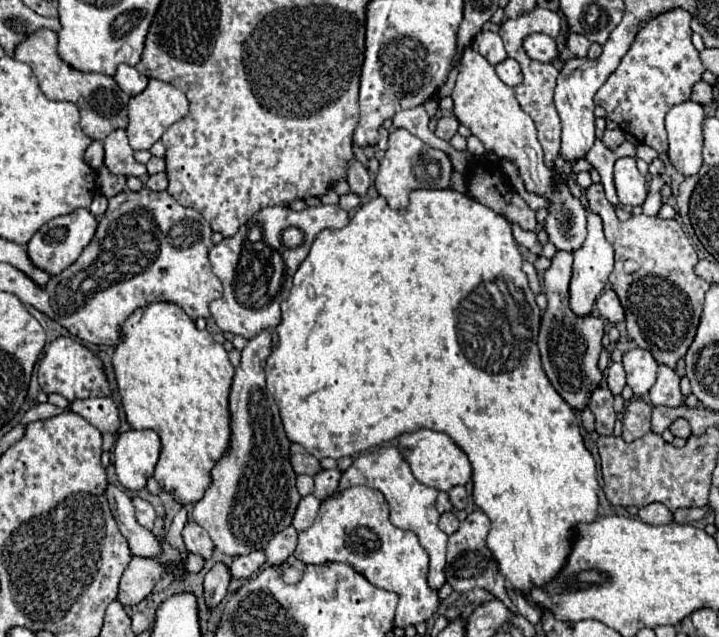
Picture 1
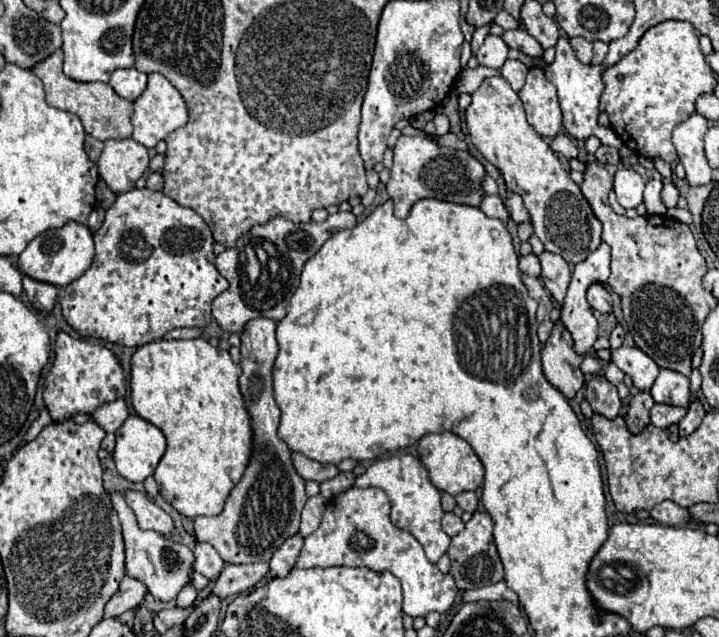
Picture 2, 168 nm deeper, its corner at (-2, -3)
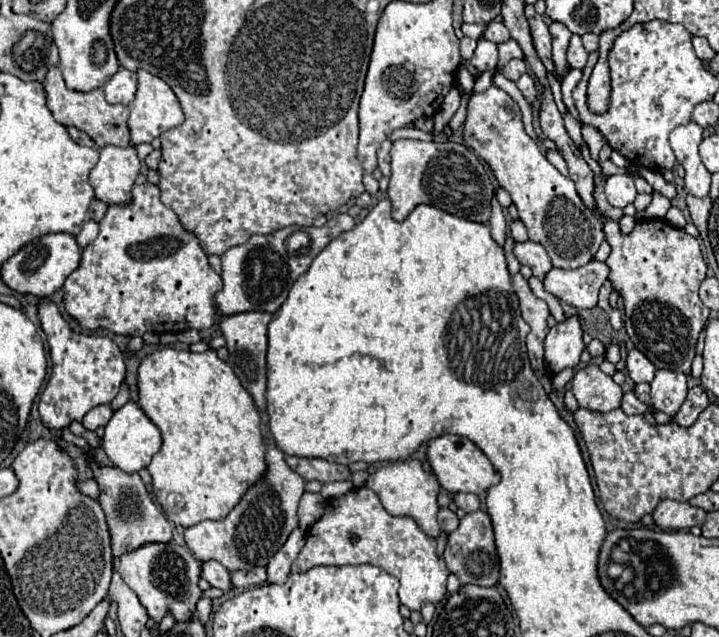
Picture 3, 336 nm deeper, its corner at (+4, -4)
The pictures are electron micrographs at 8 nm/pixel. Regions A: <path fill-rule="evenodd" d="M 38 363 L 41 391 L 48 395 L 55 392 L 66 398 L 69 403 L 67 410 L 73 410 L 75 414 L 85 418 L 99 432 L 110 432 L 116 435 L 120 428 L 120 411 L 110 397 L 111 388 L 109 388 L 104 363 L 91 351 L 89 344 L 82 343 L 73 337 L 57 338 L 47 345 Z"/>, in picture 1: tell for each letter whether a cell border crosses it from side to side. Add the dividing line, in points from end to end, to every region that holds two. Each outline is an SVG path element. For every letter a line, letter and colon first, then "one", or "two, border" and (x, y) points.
A: two, border (109, 397), (95, 396), (75, 399), (69, 404)

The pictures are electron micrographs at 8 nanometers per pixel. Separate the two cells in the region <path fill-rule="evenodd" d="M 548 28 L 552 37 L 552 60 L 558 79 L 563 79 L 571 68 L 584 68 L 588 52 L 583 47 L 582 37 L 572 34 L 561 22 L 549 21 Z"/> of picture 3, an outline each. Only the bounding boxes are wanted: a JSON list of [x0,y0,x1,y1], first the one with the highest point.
[[548,21,572,80],[566,34,588,69]]

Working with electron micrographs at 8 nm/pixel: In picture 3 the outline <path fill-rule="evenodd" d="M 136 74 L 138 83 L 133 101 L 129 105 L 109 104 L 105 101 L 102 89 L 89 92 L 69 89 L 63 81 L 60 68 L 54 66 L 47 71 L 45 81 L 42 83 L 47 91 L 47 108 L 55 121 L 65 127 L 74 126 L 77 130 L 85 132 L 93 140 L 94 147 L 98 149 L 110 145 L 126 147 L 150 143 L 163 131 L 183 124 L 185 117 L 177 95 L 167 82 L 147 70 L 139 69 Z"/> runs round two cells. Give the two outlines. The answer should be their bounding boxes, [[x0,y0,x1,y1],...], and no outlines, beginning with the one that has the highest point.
[[42,66,132,149],[128,69,185,146]]

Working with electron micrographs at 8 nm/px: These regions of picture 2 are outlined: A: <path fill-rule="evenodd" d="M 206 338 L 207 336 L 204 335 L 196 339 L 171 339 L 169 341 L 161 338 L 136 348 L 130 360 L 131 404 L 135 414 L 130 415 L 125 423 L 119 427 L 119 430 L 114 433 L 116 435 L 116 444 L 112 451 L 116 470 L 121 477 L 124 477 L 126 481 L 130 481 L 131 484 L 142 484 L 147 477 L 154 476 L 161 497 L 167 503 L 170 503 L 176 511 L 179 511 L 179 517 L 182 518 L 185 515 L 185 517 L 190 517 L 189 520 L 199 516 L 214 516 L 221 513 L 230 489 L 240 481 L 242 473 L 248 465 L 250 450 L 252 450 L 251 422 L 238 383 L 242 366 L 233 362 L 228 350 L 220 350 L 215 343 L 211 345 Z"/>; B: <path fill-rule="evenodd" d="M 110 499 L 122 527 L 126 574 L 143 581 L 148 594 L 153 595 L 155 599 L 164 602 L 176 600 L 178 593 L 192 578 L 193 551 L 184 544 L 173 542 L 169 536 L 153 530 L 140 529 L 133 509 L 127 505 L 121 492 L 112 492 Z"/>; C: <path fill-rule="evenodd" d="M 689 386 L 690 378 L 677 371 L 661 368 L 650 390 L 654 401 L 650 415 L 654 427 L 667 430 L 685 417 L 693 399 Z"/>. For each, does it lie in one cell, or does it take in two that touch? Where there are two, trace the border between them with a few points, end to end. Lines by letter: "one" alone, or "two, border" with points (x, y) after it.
A: two, border (135, 414), (153, 424), (162, 433), (165, 440), (165, 451), (154, 469), (154, 475)
B: one
C: two, border (654, 404), (664, 403), (687, 407)

